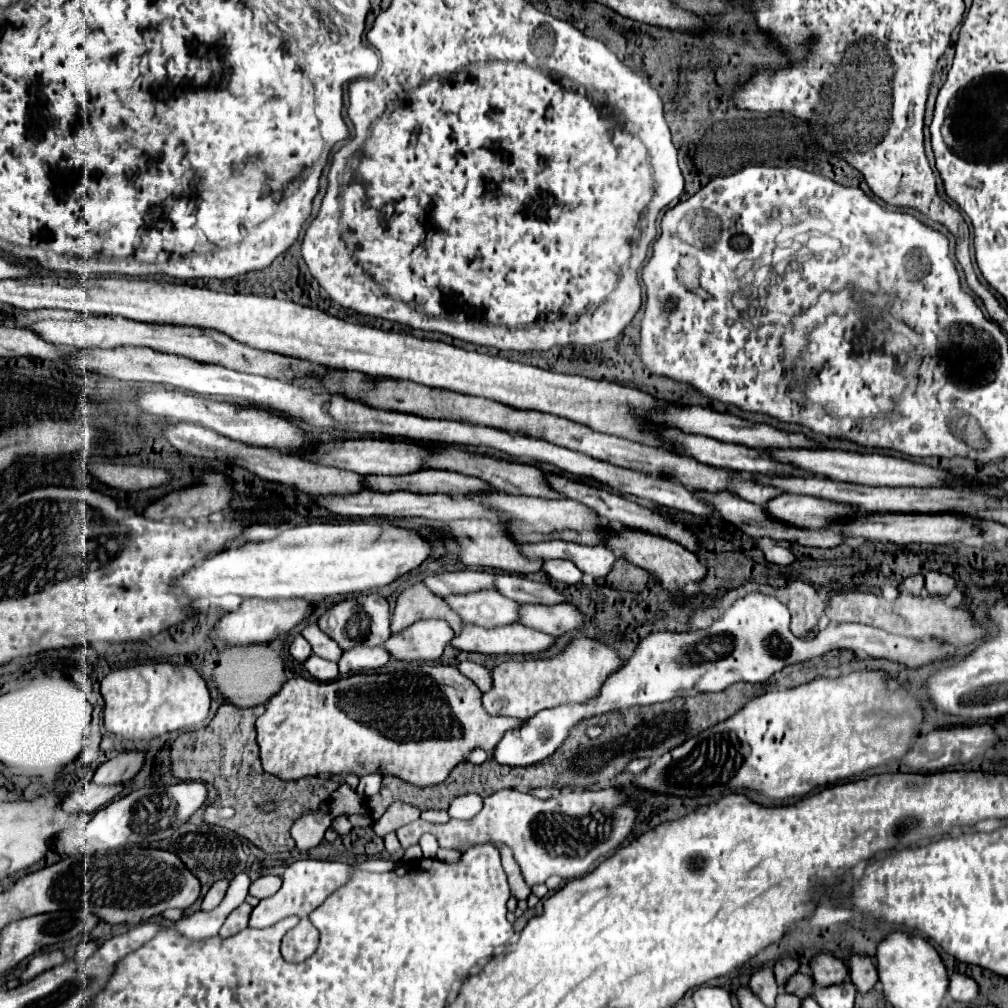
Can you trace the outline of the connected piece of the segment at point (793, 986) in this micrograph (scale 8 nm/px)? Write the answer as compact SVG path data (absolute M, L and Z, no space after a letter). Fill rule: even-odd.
M796 972L788 978L788 984L784 984L784 992L790 992L798 998L806 998L808 994L812 994L812 988L814 988L814 982L812 982L812 976L804 974L804 972Z

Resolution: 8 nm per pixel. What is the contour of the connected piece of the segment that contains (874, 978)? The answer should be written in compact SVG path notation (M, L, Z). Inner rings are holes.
M852 954L848 960L848 972L850 980L860 992L872 990L872 986L878 982L878 972L868 954Z

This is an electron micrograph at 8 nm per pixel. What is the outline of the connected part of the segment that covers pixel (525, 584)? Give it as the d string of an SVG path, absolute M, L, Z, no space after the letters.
M498 574L496 588L500 594L520 604L564 604L566 596L558 592L550 582L534 582L520 574Z

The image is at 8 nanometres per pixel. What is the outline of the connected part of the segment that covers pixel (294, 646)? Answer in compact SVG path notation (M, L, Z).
M296 636L294 642L290 644L290 654L292 654L294 660L306 662L308 656L312 654L312 648L310 648L310 644L304 640L304 636Z

